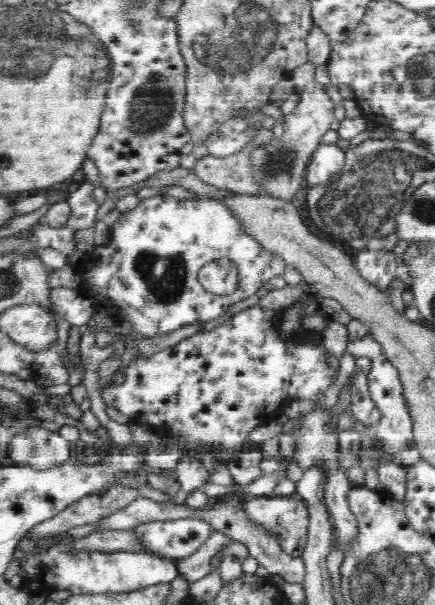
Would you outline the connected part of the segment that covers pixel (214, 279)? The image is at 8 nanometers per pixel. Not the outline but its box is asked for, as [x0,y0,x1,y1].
[198,260,236,294]

